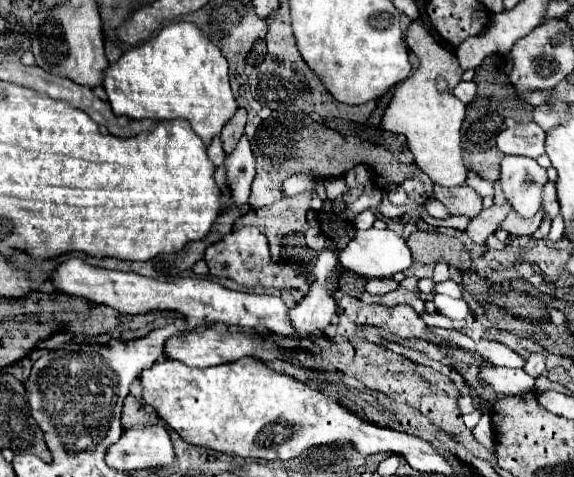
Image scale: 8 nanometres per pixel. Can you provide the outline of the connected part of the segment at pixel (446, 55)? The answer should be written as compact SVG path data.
M420 22L410 24L406 32L406 44L420 58L420 68L396 86L396 92L384 112L382 128L388 132L404 134L408 138L416 166L424 174L428 174L434 184L448 188L460 186L466 182L468 174L468 168L462 162L460 146L460 128L466 116L466 104L460 102L450 91L440 94L434 86L434 80L440 74L448 82L448 88L452 89L462 80L464 70L460 68L458 58L450 50L440 46Z

